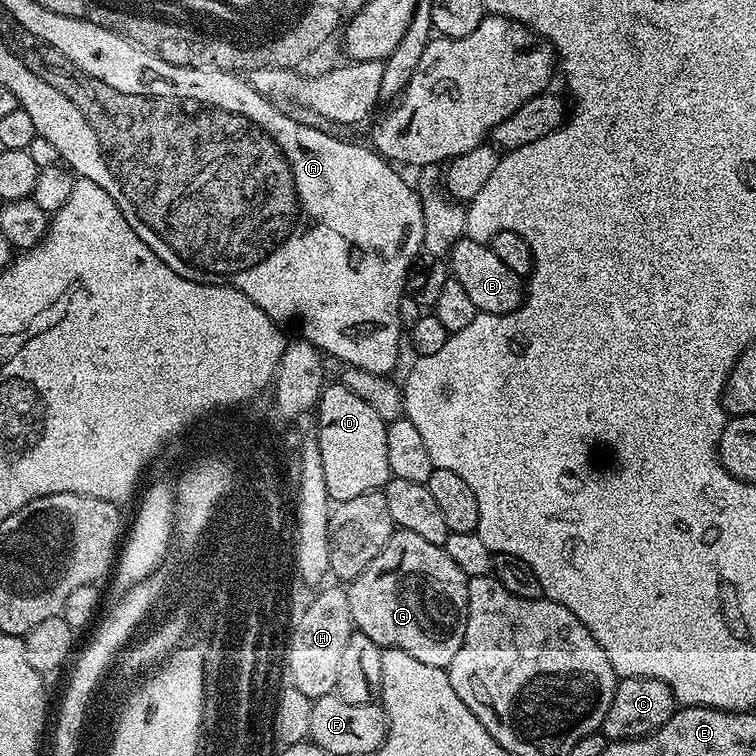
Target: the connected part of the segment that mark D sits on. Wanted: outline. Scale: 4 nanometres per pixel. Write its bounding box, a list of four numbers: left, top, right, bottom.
[316,382,392,501]

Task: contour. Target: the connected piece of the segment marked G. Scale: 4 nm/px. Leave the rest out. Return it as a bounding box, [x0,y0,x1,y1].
[347,531,468,669]

